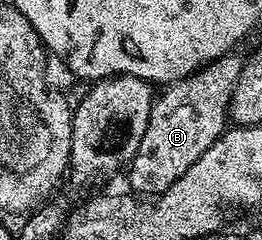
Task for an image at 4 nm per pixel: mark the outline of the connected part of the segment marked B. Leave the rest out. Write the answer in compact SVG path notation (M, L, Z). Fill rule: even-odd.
M228 53L200 67L189 77L168 84L158 92L151 105L145 137L126 172L130 190L139 197L154 197L165 193L217 141L229 123L231 95L245 62L239 53Z

